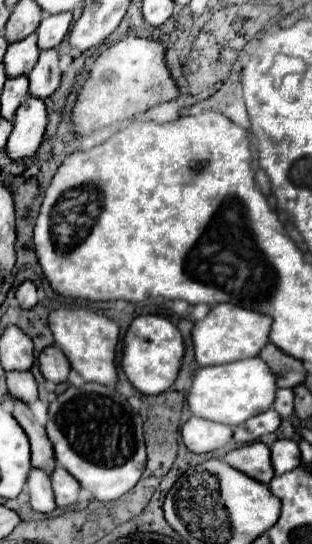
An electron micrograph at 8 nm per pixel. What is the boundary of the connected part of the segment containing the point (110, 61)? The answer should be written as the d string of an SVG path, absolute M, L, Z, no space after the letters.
M129 34L127 38L107 48L95 60L89 78L77 92L77 100L71 110L73 134L79 138L91 136L105 126L111 126L119 120L135 116L137 112L145 112L161 102L177 98L179 88L165 64L165 46L161 44L161 40Z

